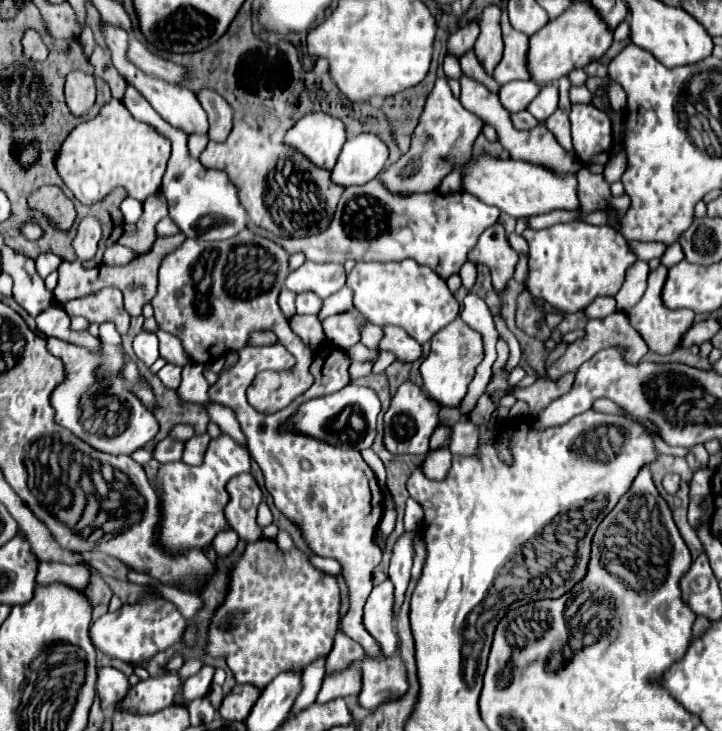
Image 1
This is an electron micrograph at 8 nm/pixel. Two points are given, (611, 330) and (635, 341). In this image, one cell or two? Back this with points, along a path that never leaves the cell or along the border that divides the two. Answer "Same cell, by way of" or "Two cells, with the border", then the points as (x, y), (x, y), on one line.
Same cell, by way of (621, 340)

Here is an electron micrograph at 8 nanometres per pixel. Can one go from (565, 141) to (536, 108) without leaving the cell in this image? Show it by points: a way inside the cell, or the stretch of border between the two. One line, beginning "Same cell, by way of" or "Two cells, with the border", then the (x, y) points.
Two cells, with the border (544, 123), (558, 109), (559, 86), (557, 85), (557, 83)

